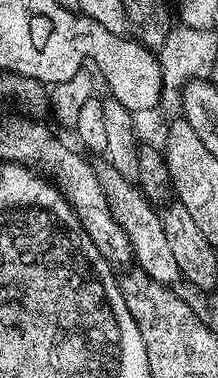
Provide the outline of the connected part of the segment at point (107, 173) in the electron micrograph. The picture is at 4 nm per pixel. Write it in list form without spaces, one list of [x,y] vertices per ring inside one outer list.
[[[103,166],[103,169],[100,167],[97,173],[101,186],[105,190],[105,198],[109,198],[109,210],[113,210],[113,218],[117,218],[117,222],[129,238],[136,267],[149,274],[154,281],[168,286],[176,285],[182,275],[172,255],[168,239],[165,237],[161,216],[156,205],[150,204],[144,198],[142,191],[132,181],[126,180],[117,169]]]

